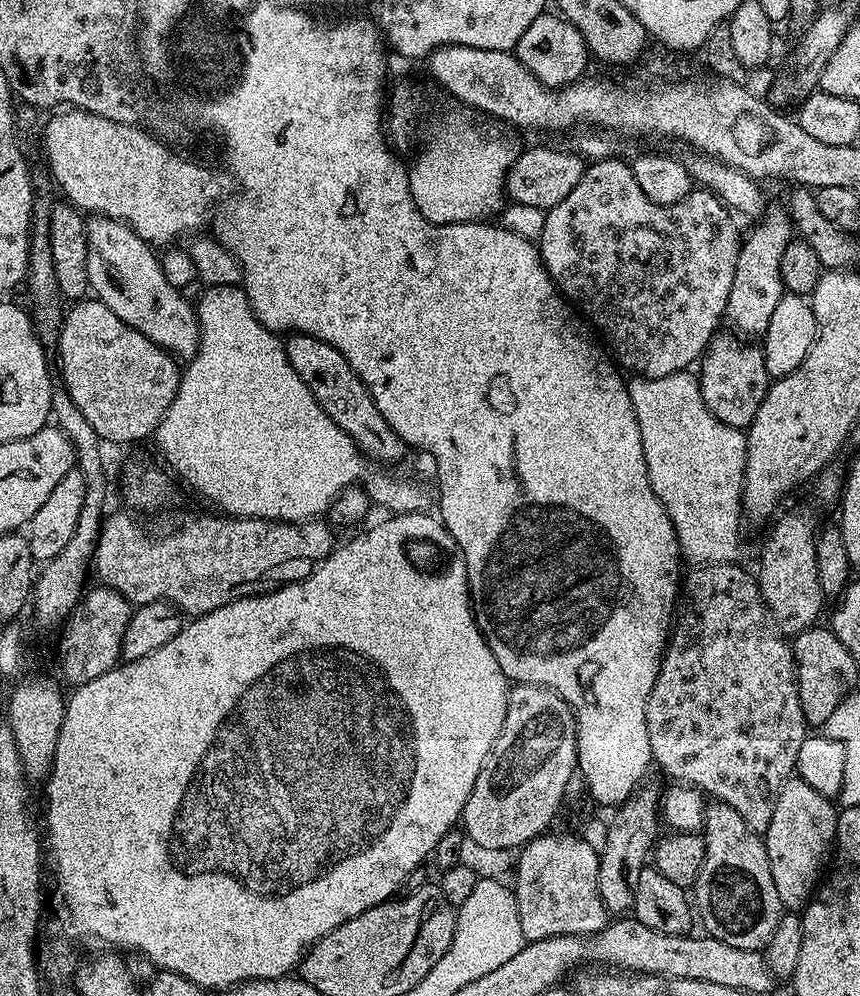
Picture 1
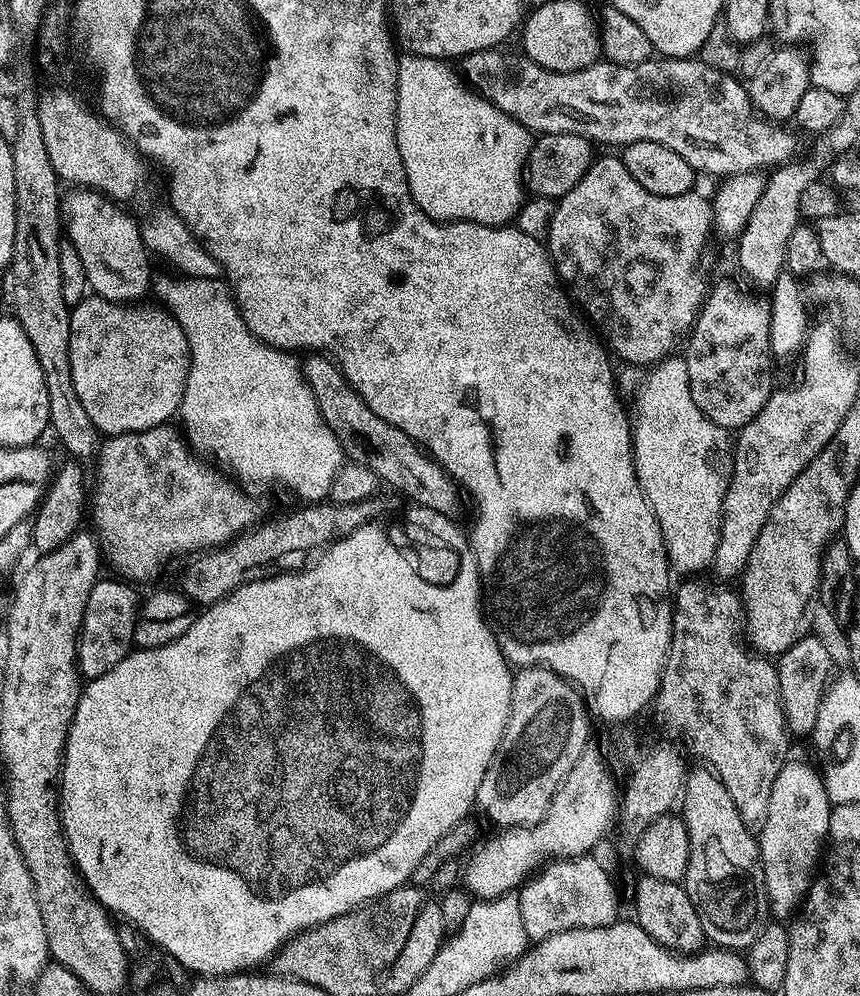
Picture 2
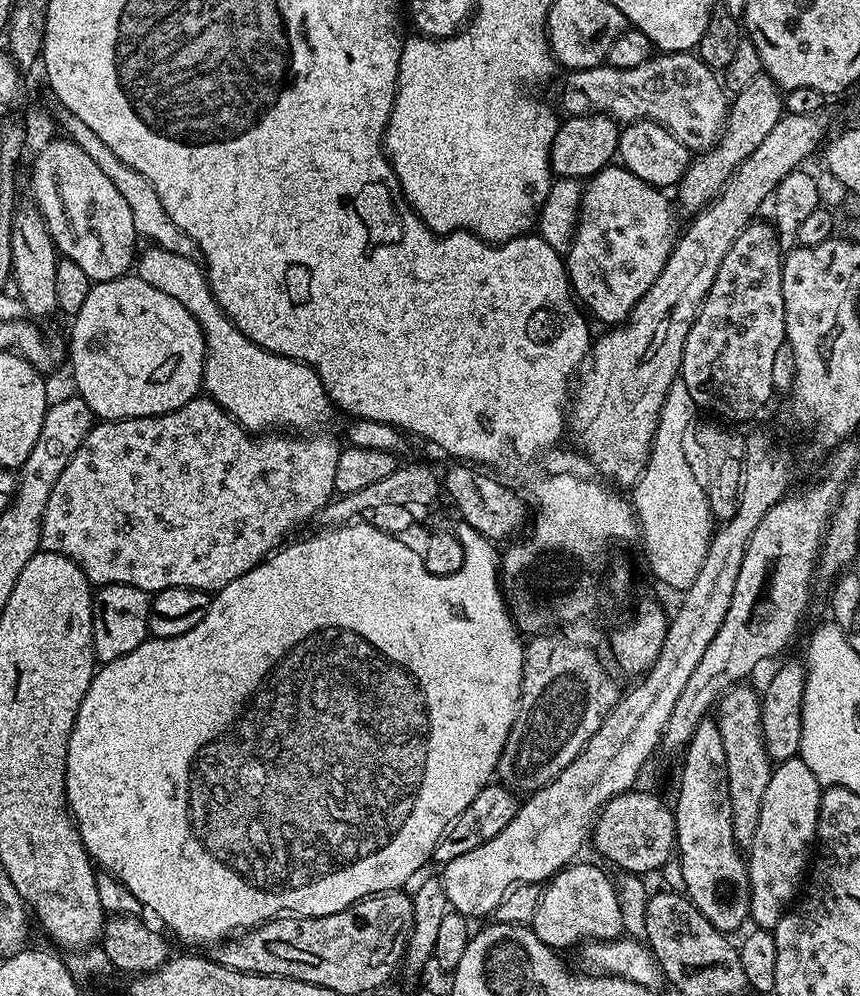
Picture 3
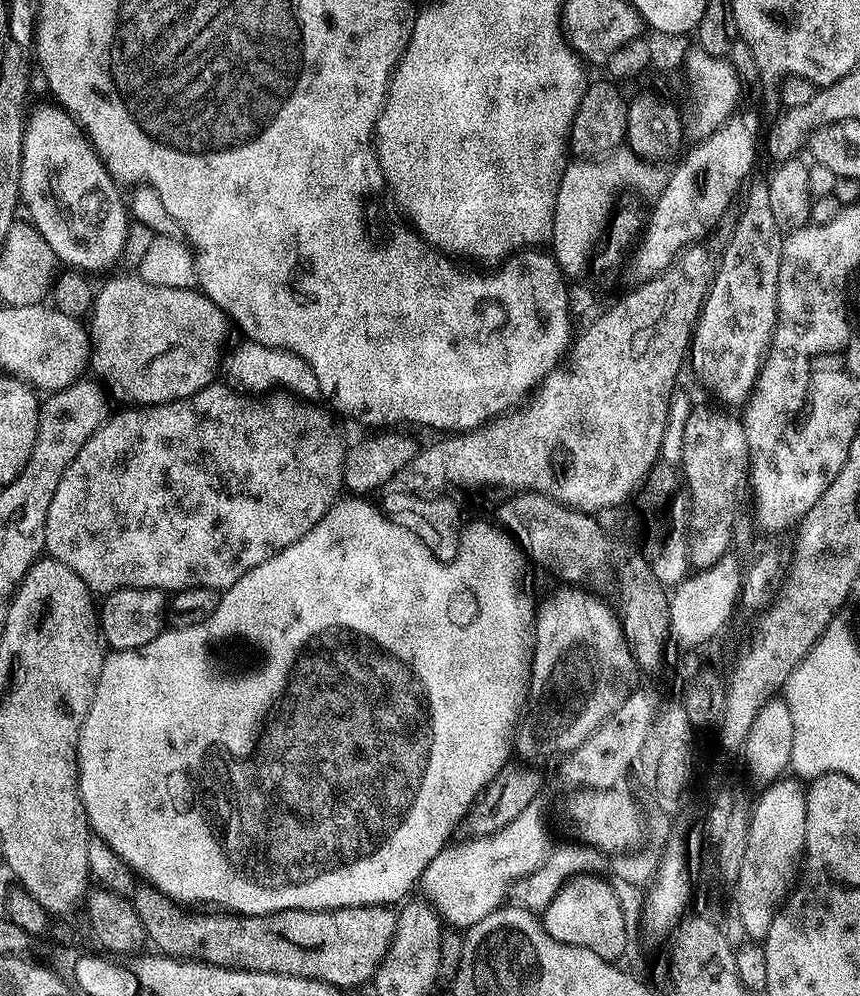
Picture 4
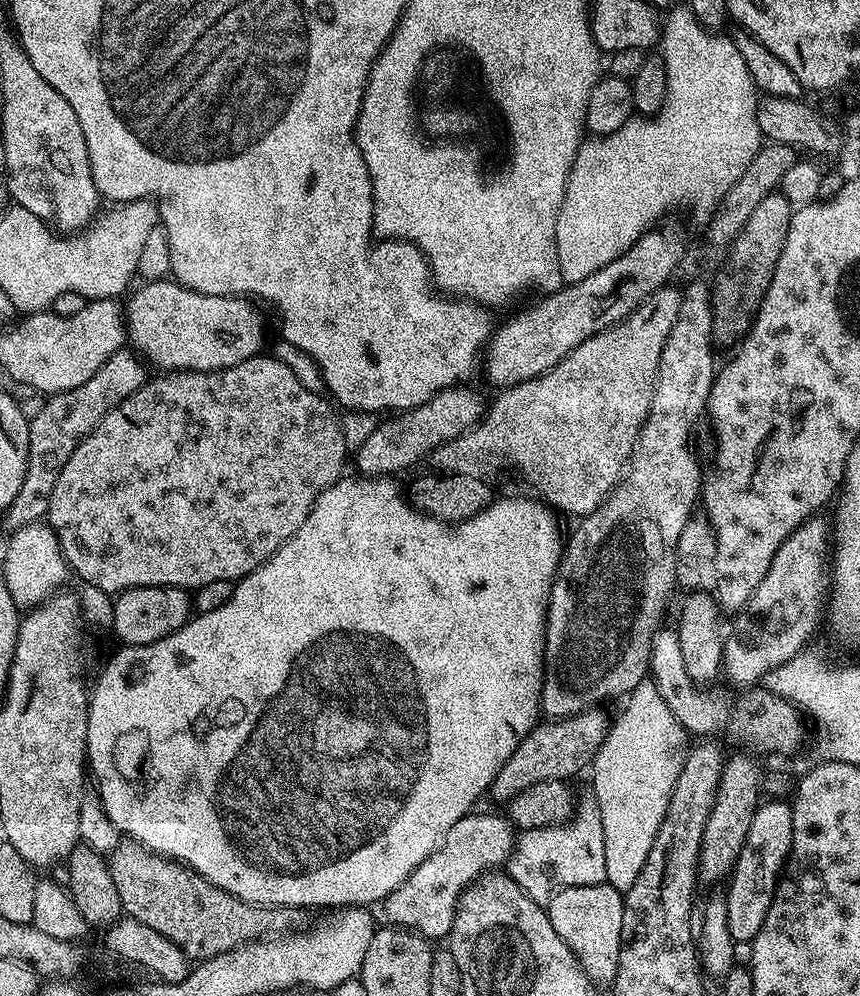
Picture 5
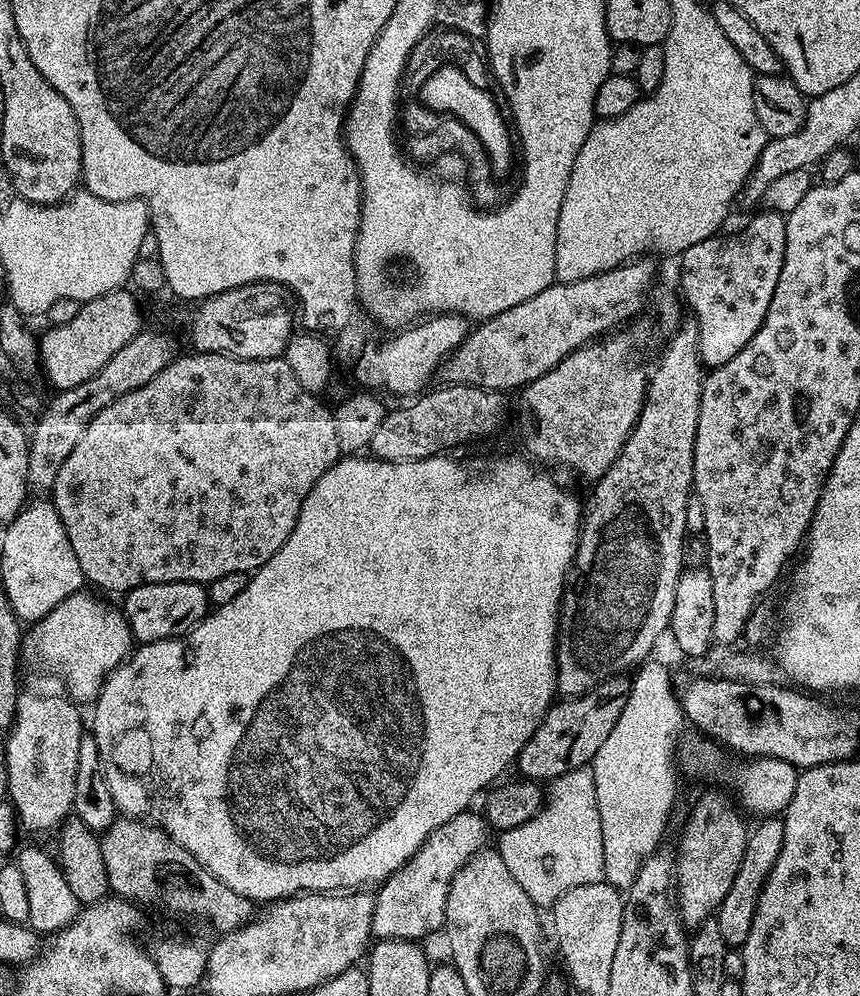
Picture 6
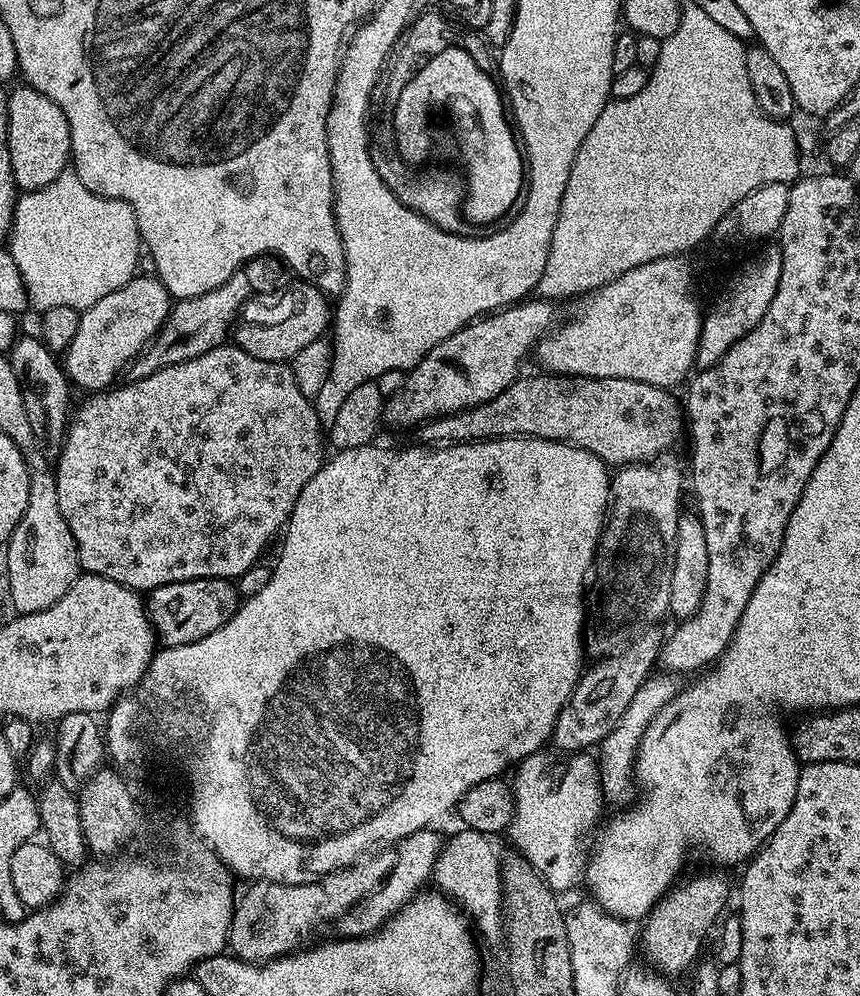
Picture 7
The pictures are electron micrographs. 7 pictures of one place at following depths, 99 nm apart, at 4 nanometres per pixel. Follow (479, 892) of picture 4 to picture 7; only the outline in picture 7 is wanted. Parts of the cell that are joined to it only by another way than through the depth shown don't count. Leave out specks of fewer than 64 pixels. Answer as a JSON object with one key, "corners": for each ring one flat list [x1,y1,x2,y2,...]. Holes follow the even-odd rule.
{"corners":[[429,826,410,834,405,840,399,841,394,855,396,861,388,875,380,881,380,887,372,891,371,896,364,897,350,911,345,912,338,921,339,935,344,938,355,938,375,932,387,921,393,912,397,912,403,904,408,903,424,884,433,879,436,870,436,859,442,847,442,836,435,832,435,827]]}

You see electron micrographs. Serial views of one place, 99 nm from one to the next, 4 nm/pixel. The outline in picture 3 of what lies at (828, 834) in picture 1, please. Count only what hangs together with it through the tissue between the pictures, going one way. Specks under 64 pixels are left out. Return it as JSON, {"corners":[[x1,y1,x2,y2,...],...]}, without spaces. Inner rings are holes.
{"corners":[[793,758,781,760,773,767,766,794,762,798,758,830,754,830,754,838,746,852,750,882,748,915,757,929,774,930,801,891,802,881,817,843,816,827,820,821,821,791,822,785,818,778,814,778,806,762]]}

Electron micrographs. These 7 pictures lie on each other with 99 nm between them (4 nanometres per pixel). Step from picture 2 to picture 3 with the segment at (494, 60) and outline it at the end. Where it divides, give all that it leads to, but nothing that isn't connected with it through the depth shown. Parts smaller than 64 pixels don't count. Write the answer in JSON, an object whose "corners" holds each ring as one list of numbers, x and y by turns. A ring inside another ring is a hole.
{"corners":[[666,52,653,55,642,66,629,68,578,68,567,73,564,89,560,92,559,107,565,108,568,116,585,116,588,112,605,112,617,122,633,120,657,120,670,134,674,134,689,150,707,150,716,143,728,120,729,93,724,93,715,71,706,67,699,56,692,52]]}

